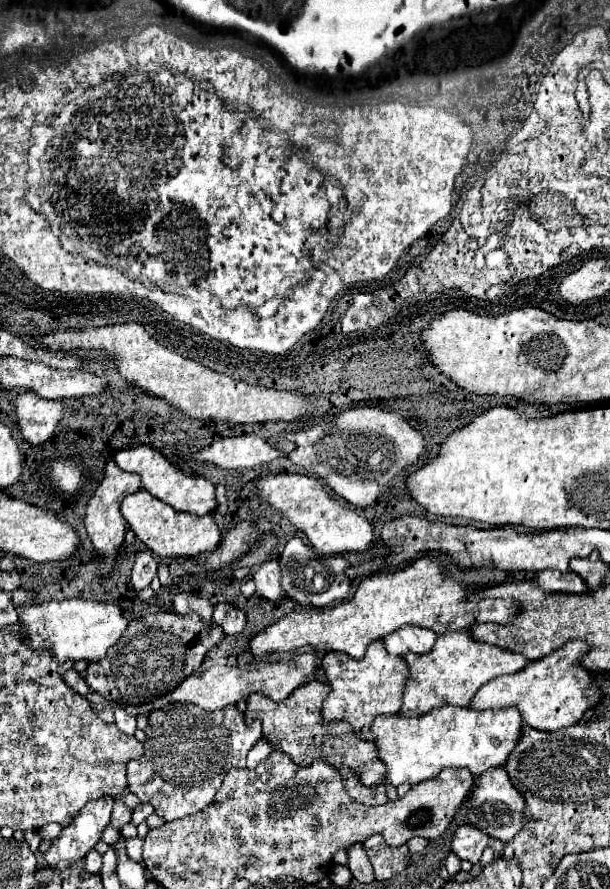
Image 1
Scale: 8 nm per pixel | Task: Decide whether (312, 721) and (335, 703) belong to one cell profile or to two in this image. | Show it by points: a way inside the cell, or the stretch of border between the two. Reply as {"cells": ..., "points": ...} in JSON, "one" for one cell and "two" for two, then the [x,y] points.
{"cells":"two","points":[[325,681],[330,685],[331,692],[325,697],[321,705],[321,715],[323,716],[324,724],[332,724],[335,721],[343,720],[351,726]]}

